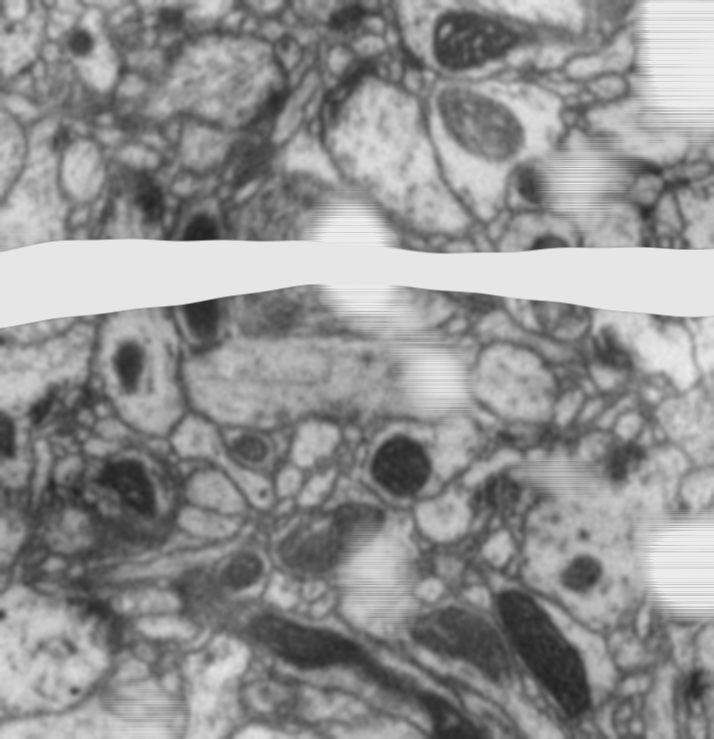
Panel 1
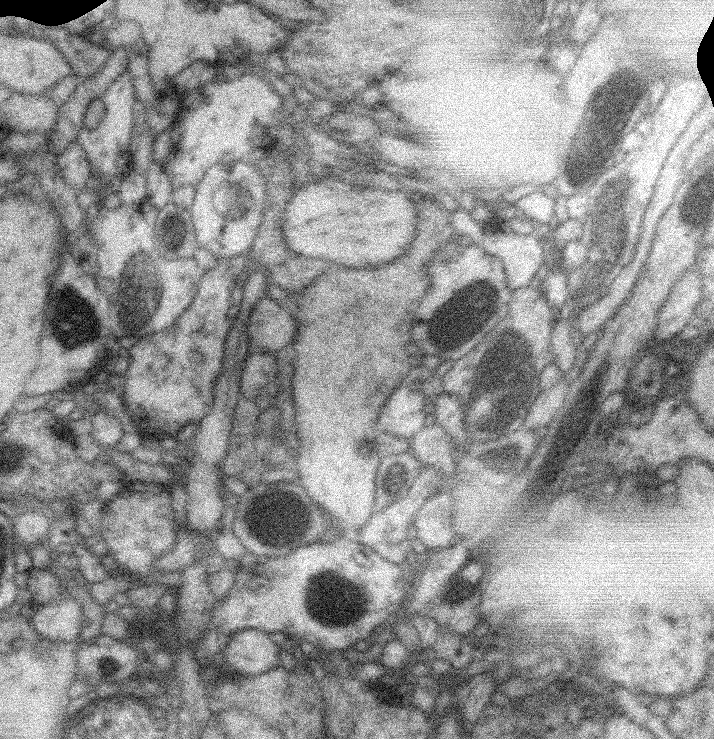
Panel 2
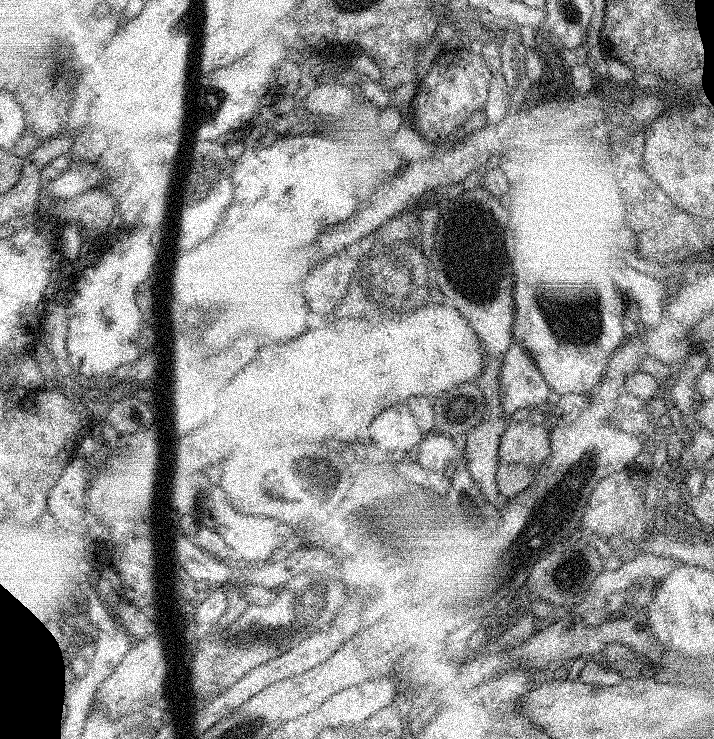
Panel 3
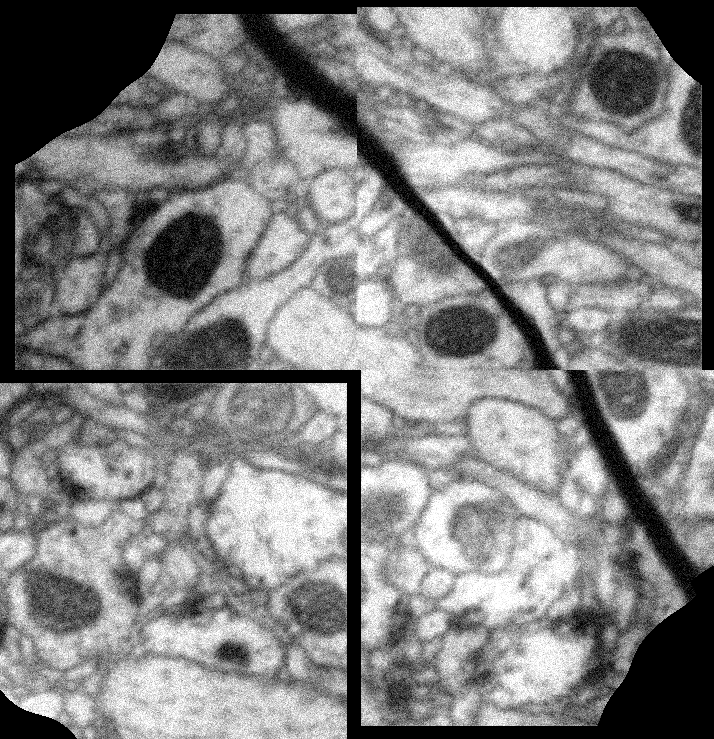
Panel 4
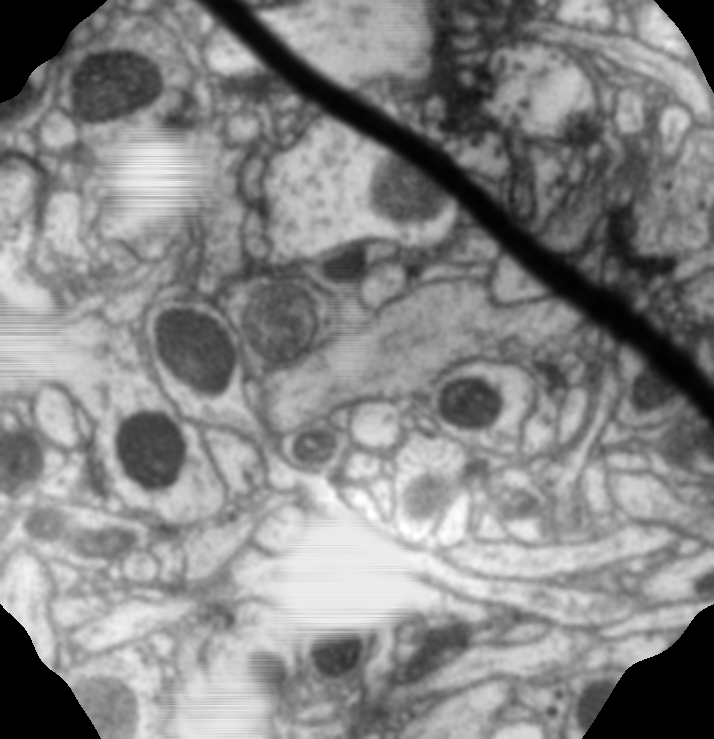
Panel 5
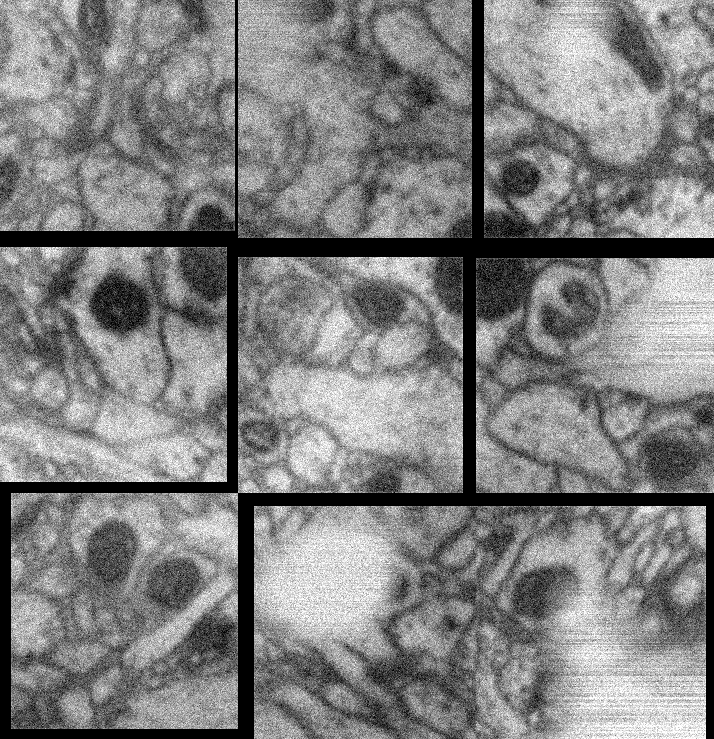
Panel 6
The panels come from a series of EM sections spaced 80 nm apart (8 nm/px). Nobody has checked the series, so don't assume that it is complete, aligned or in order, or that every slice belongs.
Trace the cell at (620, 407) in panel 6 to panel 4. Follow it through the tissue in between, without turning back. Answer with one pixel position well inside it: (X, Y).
(588, 466)

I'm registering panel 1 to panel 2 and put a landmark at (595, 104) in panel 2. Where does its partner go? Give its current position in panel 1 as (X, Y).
(571, 662)

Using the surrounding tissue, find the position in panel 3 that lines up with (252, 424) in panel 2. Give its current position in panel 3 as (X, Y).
(373, 254)

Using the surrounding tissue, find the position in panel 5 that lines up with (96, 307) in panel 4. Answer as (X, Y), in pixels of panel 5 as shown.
(72, 388)

